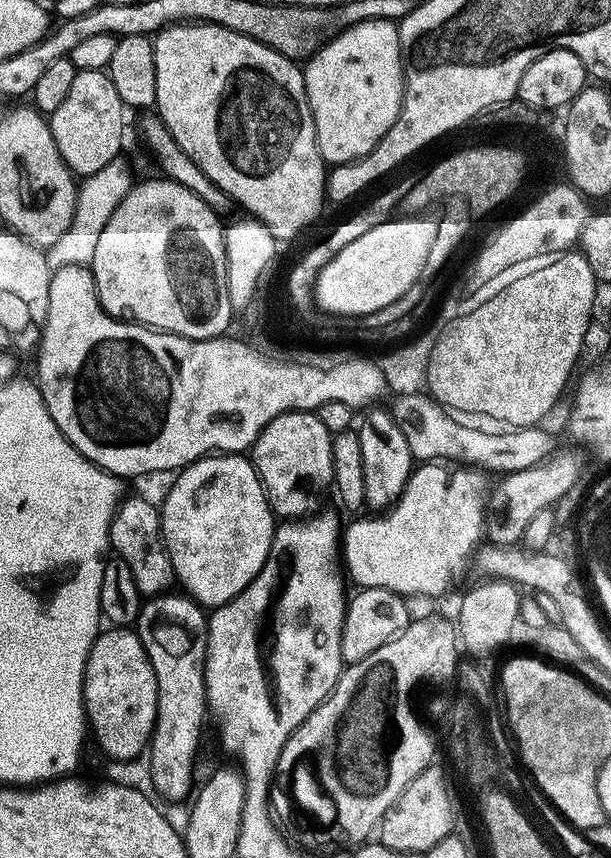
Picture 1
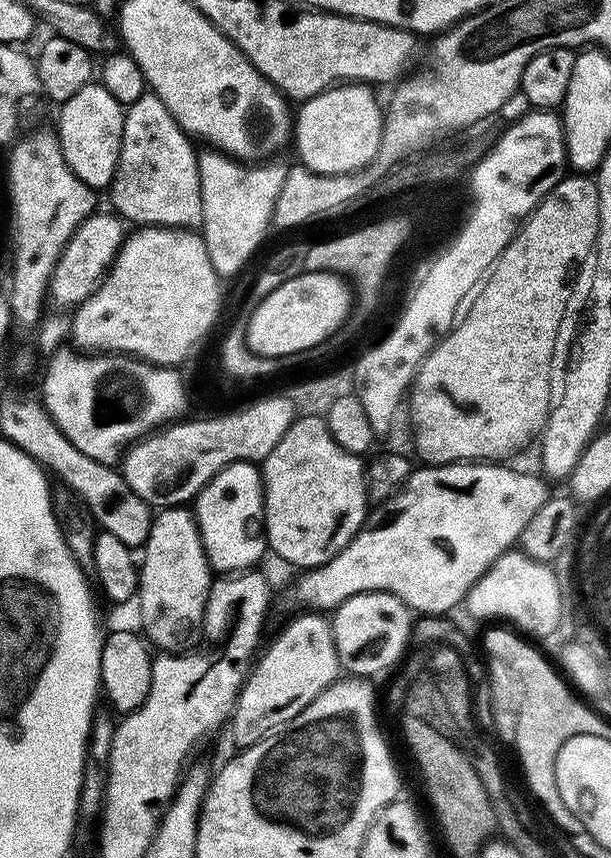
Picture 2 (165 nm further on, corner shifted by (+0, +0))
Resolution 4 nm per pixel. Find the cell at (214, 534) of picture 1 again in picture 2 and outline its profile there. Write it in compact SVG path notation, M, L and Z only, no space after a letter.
M232 464L194 501L194 515L213 569L220 574L243 574L255 569L269 551L266 535L266 485L255 464Z

